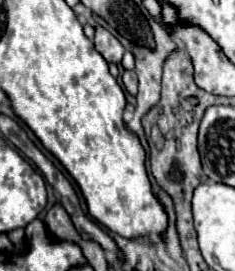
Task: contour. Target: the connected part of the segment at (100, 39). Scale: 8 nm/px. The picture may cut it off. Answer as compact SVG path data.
M97 27L93 41L95 41L95 49L103 55L103 59L107 63L121 63L121 57L125 53L125 49L107 29Z

